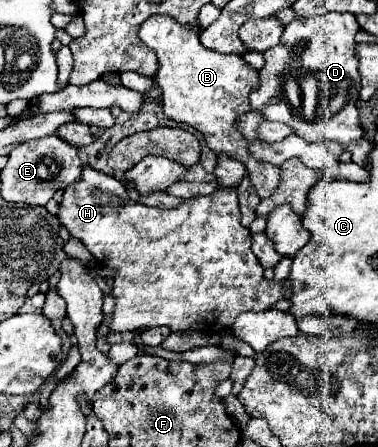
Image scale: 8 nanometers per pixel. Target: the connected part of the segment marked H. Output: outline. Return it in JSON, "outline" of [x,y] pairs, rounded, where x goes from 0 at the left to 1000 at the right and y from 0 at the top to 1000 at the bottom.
{"outline":[[[225,371],[214,403],[172,421],[151,488],[262,586],[310,604],[299,635],[304,698],[288,725],[294,743],[378,738],[399,729],[447,729],[458,743],[590,743],[611,734],[632,698],[690,698],[733,671],[770,662],[765,626],[728,631],[696,622],[696,600],[664,559],[664,519],[632,497],[622,425],[585,421],[553,438],[484,447],[463,470],[421,470],[352,452],[325,407]]]}

